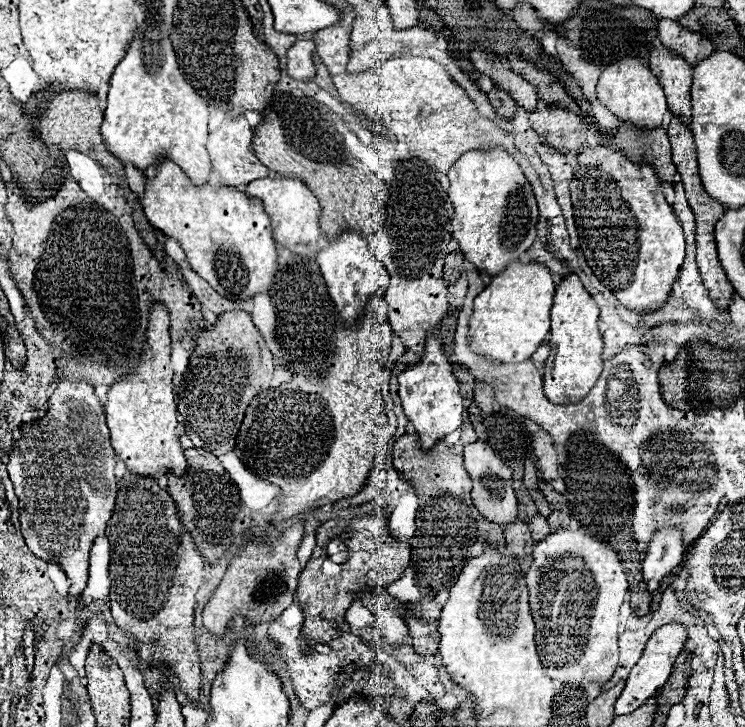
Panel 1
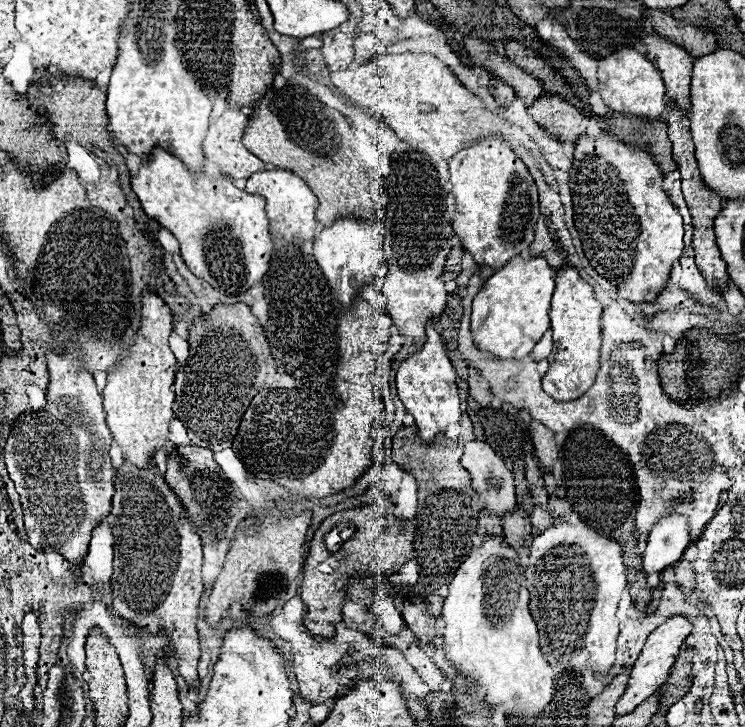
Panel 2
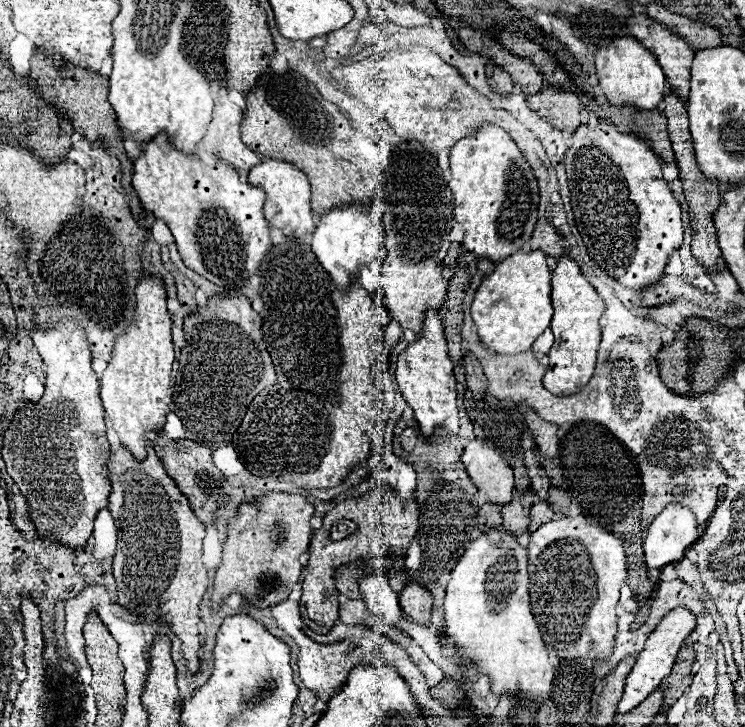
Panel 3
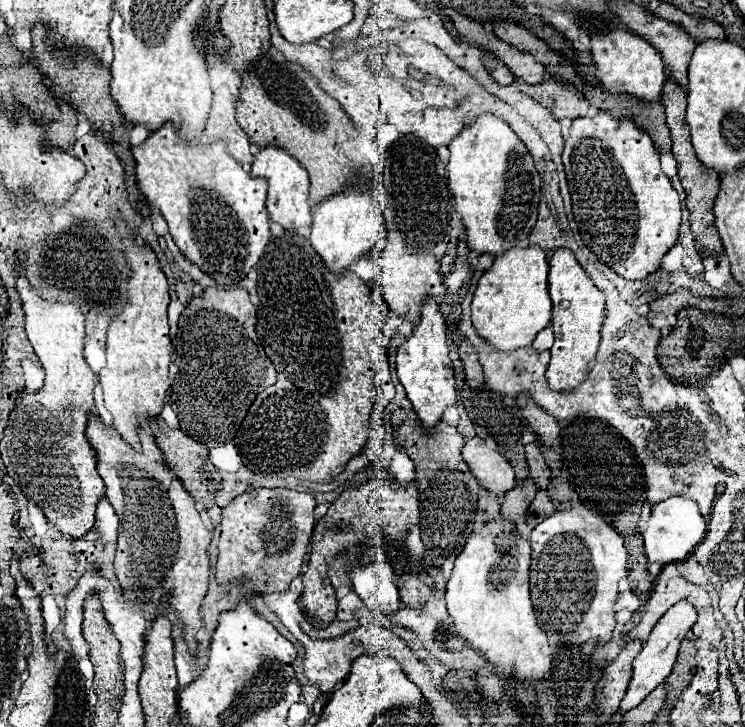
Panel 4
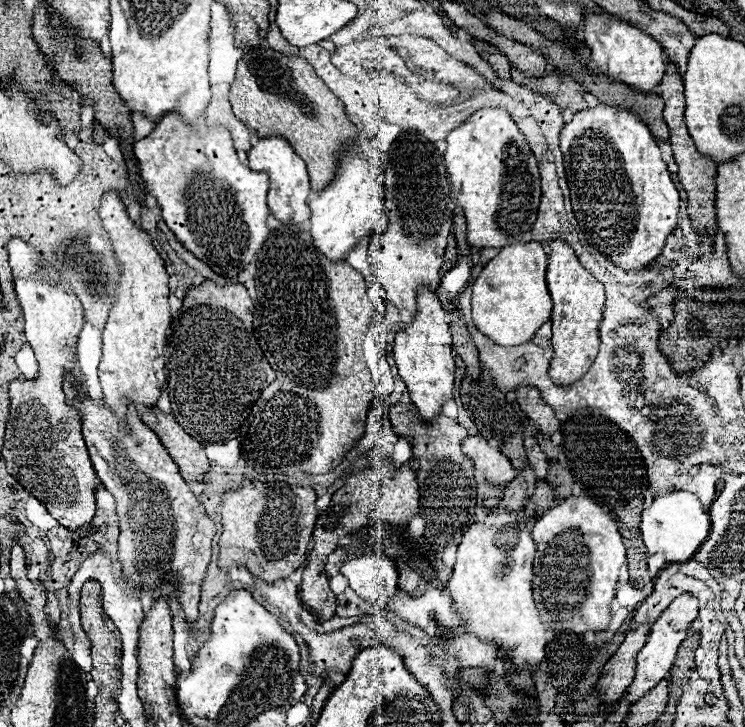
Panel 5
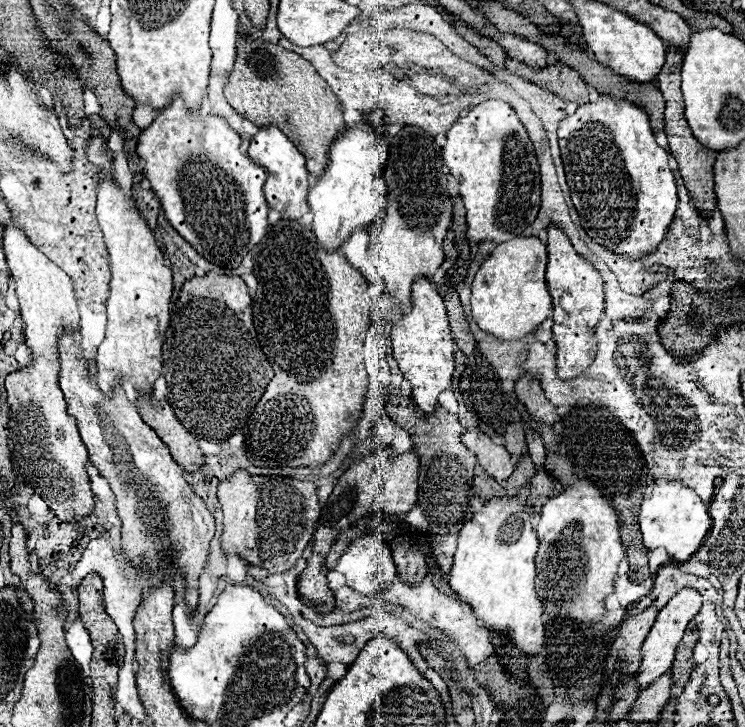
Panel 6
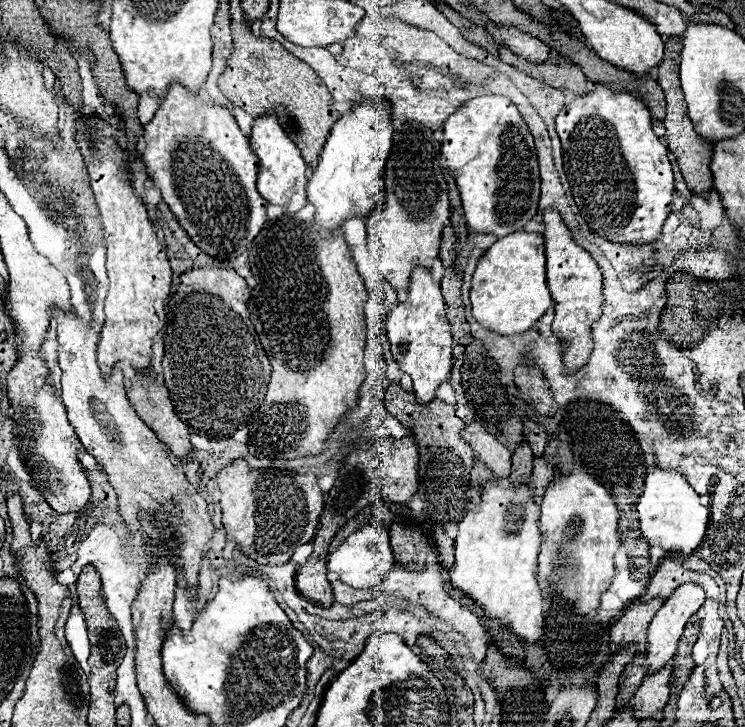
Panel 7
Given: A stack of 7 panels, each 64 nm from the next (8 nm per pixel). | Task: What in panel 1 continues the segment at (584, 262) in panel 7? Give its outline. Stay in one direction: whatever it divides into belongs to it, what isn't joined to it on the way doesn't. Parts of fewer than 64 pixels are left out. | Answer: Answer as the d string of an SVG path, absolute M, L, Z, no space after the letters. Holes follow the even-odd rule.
M576 274L560 280L552 304L550 358L544 370L544 392L554 404L574 404L592 390L602 372L602 336L598 332L600 308Z

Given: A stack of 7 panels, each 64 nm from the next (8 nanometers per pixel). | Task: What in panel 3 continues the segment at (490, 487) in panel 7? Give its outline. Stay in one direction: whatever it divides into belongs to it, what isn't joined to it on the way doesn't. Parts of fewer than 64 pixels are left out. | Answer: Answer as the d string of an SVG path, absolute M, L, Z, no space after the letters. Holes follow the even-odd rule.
M504 526L492 528L472 540L452 570L452 578L446 586L444 598L446 634L456 642L462 656L480 662L482 672L490 676L492 690L496 694L522 694L534 702L548 698L550 684L554 680L554 668L548 660L548 648L542 640L540 626L536 624L528 596L528 550L516 542Z

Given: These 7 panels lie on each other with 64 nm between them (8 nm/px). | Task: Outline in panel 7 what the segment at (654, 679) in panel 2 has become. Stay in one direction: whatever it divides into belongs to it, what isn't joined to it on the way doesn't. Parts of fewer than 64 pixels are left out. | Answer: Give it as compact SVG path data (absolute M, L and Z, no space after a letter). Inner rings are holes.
M686 582L682 586L678 586L672 596L668 596L662 604L662 608L656 612L654 620L650 622L650 628L648 628L648 660L646 660L646 666L648 666L648 672L654 672L654 668L662 668L664 664L668 664L672 660L672 656L676 654L676 644L684 632L684 626L686 622L690 620L692 614L698 612L698 608L704 604L706 600L706 592L702 590L700 584L694 584L694 582Z

